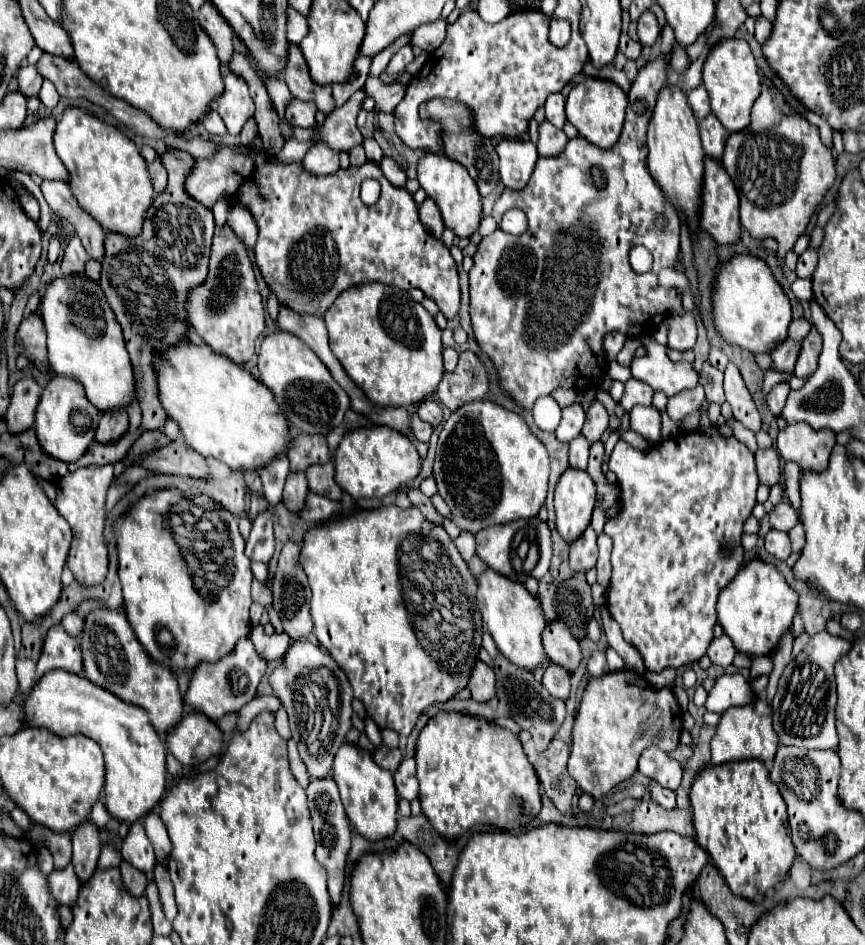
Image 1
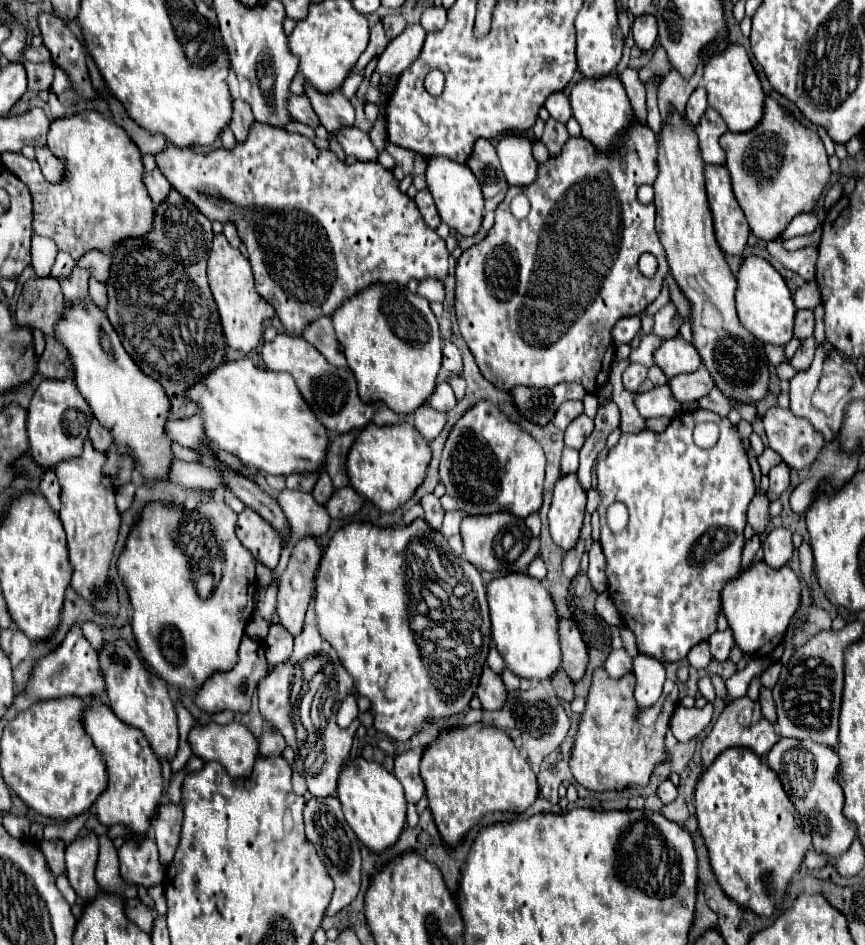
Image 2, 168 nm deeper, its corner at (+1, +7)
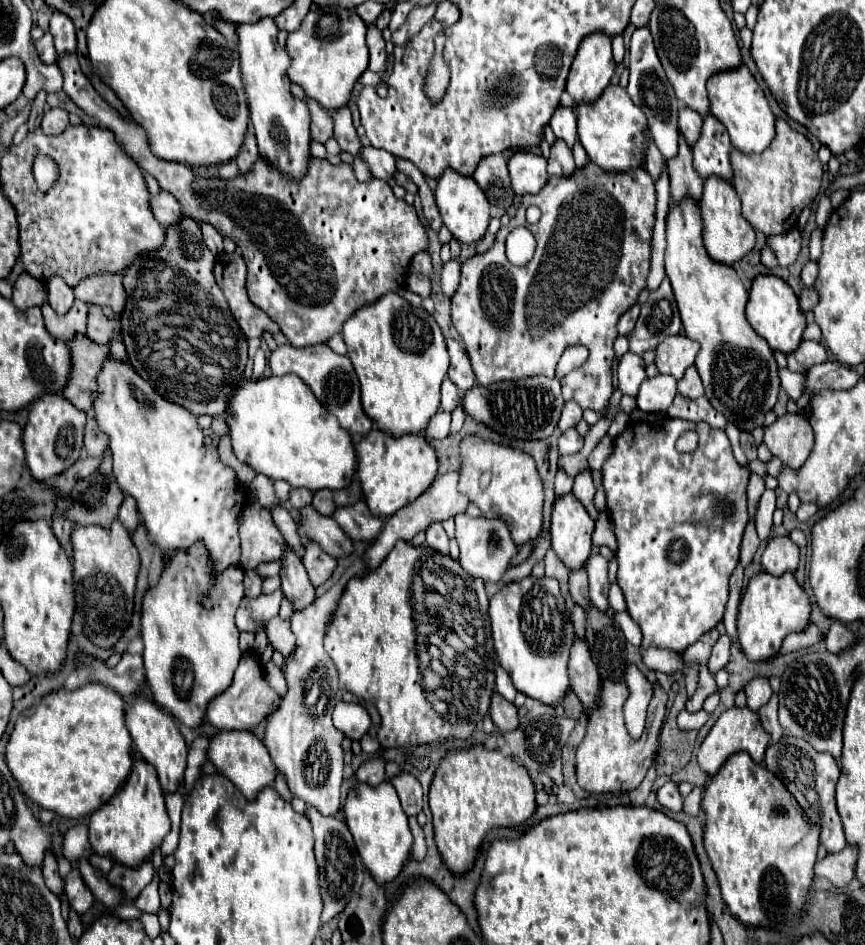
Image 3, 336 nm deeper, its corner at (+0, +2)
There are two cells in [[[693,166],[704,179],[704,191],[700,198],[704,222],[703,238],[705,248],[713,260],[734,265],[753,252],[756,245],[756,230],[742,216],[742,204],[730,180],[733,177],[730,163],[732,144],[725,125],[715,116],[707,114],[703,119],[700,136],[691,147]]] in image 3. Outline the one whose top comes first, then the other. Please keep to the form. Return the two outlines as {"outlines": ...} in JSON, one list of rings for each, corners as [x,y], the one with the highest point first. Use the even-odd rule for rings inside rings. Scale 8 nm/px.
{"outlines":[[[[715,116],[703,119],[700,136],[691,147],[693,166],[703,179],[718,176],[730,181],[733,177],[730,163],[732,144],[725,125]]],[[[718,176],[704,179],[700,204],[704,222],[703,238],[709,256],[717,262],[732,266],[747,258],[756,245],[756,230],[742,216],[742,204],[732,182]]]]}

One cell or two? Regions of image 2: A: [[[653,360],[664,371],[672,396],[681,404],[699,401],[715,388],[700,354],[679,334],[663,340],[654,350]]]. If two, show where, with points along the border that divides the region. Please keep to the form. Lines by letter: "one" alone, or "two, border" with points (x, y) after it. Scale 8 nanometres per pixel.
A: two, border (701, 364), (694, 370), (676, 374), (669, 380)

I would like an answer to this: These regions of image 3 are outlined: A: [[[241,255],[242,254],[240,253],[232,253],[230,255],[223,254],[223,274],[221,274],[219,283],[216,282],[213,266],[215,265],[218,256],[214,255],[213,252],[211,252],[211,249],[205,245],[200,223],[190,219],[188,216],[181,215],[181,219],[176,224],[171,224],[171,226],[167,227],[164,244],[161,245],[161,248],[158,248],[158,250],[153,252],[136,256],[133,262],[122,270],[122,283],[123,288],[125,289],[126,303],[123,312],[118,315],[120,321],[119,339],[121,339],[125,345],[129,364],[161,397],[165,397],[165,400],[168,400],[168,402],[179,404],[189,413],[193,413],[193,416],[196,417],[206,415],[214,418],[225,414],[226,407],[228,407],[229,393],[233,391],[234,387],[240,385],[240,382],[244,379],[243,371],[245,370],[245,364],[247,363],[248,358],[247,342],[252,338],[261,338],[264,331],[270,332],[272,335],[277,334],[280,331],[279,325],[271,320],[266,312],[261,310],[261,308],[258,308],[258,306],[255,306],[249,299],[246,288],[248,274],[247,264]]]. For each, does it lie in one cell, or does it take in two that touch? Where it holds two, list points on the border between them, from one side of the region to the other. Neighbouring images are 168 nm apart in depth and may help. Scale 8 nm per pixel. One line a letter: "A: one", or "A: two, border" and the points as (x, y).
A: two, border (218, 283), (217, 285), (222, 291), (232, 317), (241, 333), (248, 340)

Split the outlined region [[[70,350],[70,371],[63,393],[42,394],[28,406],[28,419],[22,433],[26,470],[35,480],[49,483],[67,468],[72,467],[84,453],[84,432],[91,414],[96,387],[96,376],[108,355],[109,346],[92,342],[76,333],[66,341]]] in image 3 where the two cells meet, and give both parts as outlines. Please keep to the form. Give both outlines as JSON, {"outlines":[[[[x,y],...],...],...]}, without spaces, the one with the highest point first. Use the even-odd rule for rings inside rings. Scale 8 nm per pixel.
{"outlines":[[[[76,333],[66,341],[70,350],[68,383],[62,395],[79,410],[91,414],[96,387],[96,376],[108,355],[109,346],[92,342]]],[[[42,394],[28,406],[28,419],[22,433],[26,470],[35,480],[49,483],[67,468],[72,467],[84,453],[84,432],[88,413],[79,410],[60,394]]]]}

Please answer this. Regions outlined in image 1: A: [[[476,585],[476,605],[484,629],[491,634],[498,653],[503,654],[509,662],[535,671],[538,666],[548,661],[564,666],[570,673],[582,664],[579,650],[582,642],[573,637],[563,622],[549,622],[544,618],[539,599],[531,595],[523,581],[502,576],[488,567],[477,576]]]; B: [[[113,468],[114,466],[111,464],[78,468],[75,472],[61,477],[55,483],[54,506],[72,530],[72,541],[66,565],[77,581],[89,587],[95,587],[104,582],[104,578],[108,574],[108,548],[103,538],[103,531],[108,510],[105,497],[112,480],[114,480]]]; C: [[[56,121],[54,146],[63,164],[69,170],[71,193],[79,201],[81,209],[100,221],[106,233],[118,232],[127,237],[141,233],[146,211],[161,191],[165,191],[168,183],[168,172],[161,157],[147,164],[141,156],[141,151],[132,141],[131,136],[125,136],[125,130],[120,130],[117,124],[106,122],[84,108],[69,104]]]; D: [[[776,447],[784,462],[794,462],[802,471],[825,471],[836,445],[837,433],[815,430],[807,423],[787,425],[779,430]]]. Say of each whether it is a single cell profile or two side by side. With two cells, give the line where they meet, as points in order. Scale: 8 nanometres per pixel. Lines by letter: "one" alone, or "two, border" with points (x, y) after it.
A: two, border (548, 621), (541, 631), (542, 647), (548, 660)
B: one
C: two, border (148, 166), (147, 171), (156, 194)
D: one

